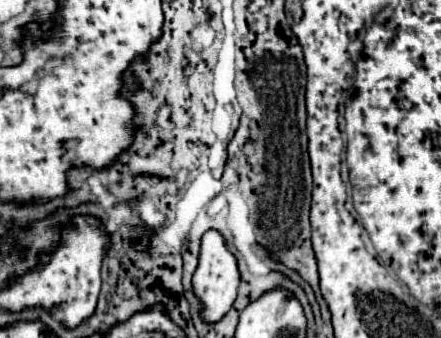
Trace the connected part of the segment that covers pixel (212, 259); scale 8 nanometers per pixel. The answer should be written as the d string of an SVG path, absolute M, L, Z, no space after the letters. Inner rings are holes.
M207 230L201 238L201 252L199 252L199 264L193 274L193 290L203 302L203 312L201 316L207 322L217 322L221 320L233 306L237 298L237 288L239 288L239 268L237 268L237 258L229 252L227 242L219 230Z

